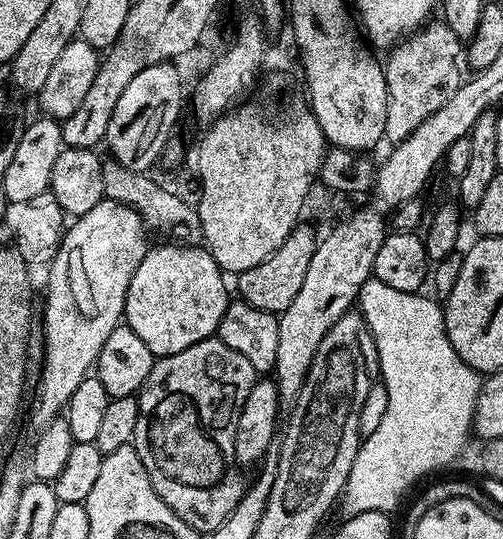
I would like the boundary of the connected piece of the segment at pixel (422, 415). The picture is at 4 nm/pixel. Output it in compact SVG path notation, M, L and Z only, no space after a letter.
M373 275L359 292L357 309L375 337L381 384L389 391L389 411L385 411L377 431L362 438L353 459L347 486L341 494L344 518L356 517L370 509L390 514L391 509L398 507L399 500L406 495L407 488L414 481L457 460L467 440L472 440L480 374L467 366L457 351L453 351L453 343L449 343L443 322L443 305L434 296L423 296L422 292L397 291L397 287L389 287L389 283L381 283L381 279Z

